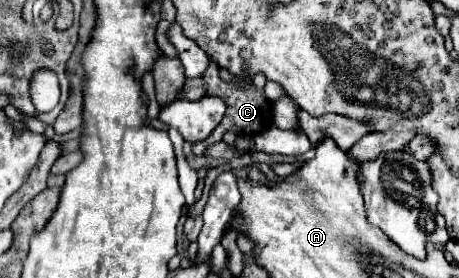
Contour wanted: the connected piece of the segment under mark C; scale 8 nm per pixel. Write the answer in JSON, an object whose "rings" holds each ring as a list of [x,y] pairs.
{"rings":[[[209,59],[209,67],[207,67],[207,71],[203,73],[203,81],[205,81],[205,85],[207,85],[207,95],[215,95],[215,97],[221,97],[221,99],[225,99],[225,103],[227,103],[227,113],[225,113],[225,121],[221,121],[217,127],[215,127],[215,131],[207,137],[207,141],[197,141],[197,143],[193,143],[193,153],[195,155],[203,155],[205,153],[205,149],[207,149],[207,145],[211,145],[211,143],[217,143],[217,141],[221,141],[221,137],[227,133],[227,131],[233,131],[233,133],[243,133],[243,135],[259,135],[259,133],[263,133],[263,129],[267,129],[269,125],[271,125],[271,101],[265,97],[265,91],[263,89],[257,89],[253,83],[251,85],[245,85],[245,87],[235,87],[235,85],[229,85],[229,83],[225,83],[223,79],[219,79],[219,65],[213,61],[213,59]]]}

